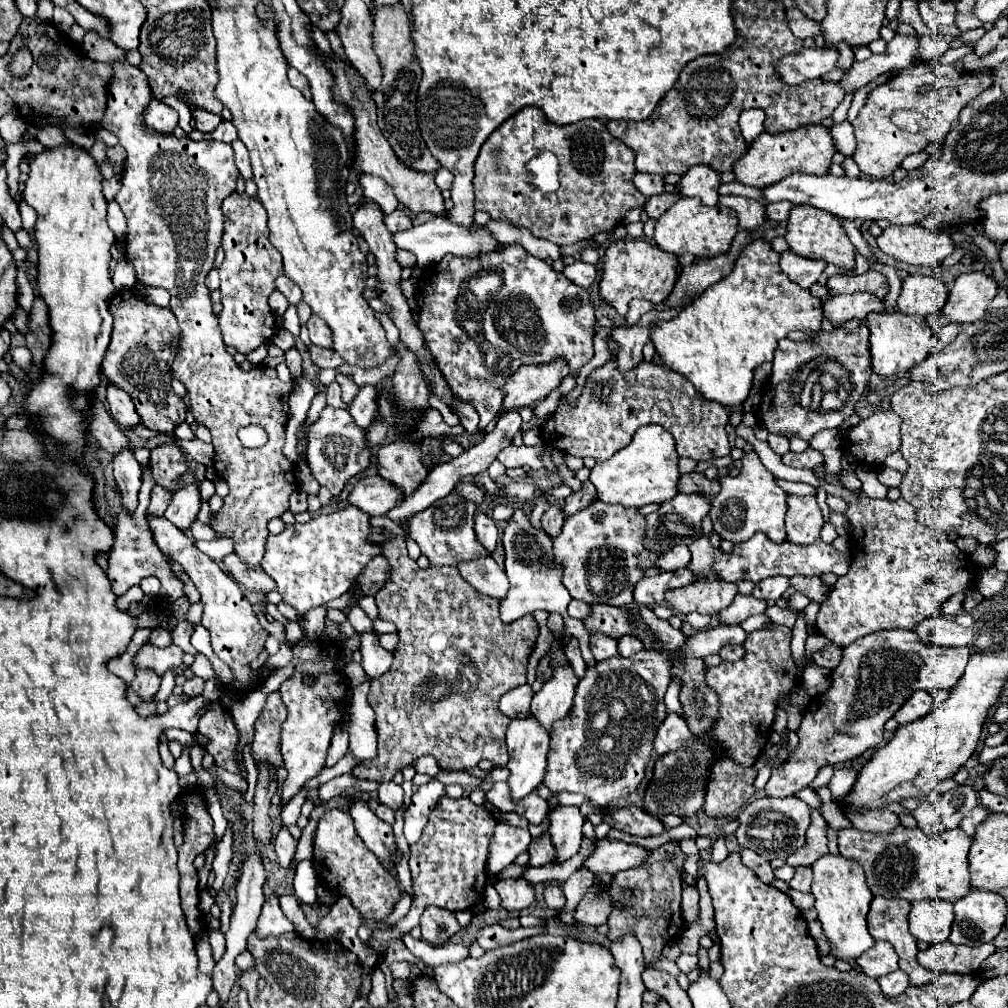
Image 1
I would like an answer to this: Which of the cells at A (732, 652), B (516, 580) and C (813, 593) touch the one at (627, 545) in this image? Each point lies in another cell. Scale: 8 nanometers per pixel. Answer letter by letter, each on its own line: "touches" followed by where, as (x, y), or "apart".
A: apart
B: touches (561, 571)
C: apart

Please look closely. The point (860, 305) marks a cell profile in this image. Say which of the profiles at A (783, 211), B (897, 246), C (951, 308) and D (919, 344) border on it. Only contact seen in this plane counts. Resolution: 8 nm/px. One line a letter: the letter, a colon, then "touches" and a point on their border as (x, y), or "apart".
A: apart
B: apart
C: apart
D: touches (873, 311)

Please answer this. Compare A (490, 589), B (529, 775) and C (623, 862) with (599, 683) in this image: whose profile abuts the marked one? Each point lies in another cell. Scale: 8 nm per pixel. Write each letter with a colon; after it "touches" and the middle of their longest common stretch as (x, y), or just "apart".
A: apart
B: touches (547, 755)
C: apart

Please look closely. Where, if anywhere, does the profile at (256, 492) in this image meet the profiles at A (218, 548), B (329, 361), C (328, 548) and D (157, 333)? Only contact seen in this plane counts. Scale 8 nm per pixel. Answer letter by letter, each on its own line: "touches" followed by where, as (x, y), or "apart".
A: touches (230, 539)
B: apart
C: touches (265, 550)
D: touches (179, 339)

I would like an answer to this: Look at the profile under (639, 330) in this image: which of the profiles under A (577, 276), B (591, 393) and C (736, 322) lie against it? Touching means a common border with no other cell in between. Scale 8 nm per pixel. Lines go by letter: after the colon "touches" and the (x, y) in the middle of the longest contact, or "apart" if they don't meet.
A: apart
B: touches (620, 369)
C: touches (654, 328)

